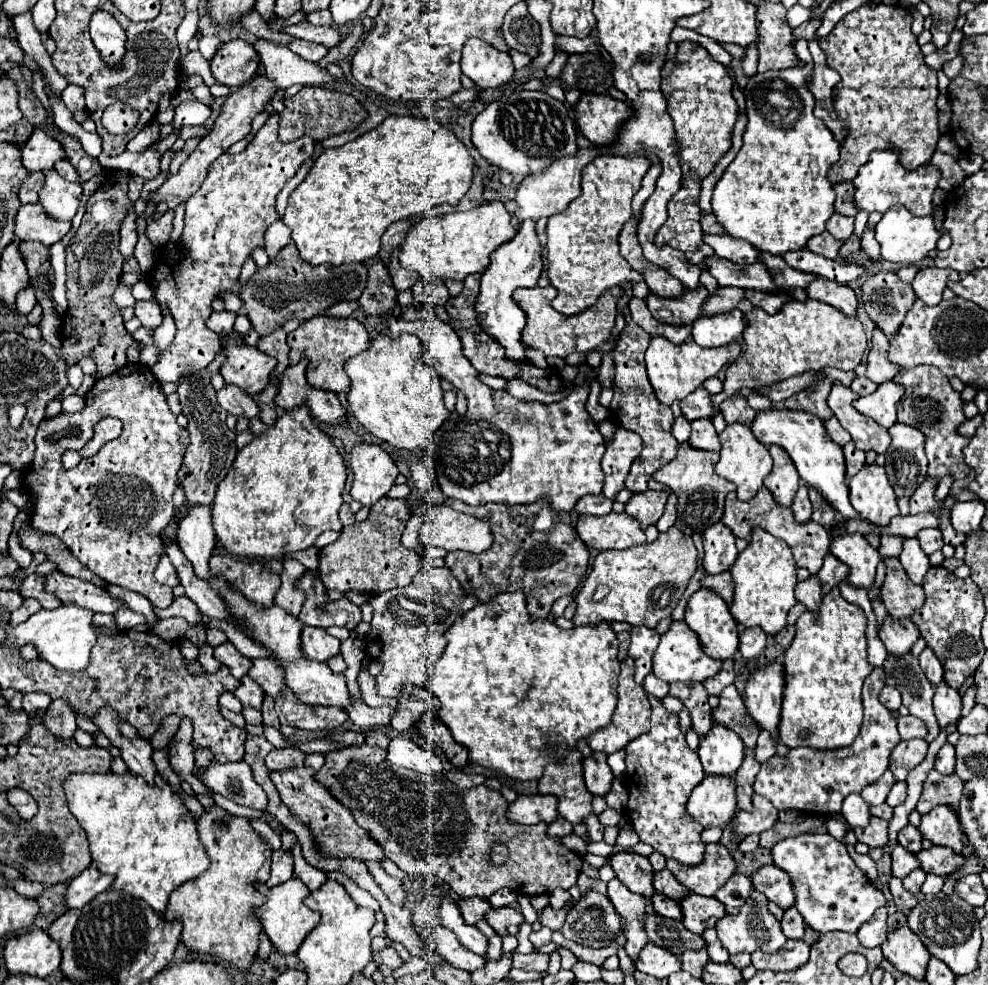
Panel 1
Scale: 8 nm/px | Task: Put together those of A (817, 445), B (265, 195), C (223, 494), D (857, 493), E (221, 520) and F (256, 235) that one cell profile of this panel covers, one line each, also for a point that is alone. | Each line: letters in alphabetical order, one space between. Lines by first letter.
A
B F
C E
D

